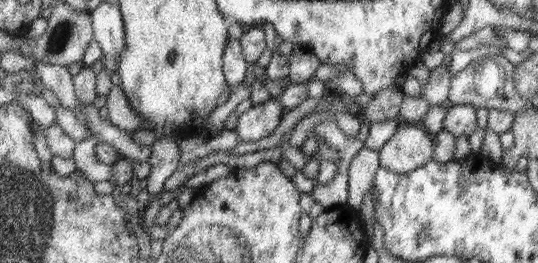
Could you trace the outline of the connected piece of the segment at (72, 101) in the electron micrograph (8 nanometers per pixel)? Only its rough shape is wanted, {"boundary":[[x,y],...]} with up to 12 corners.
{"boundary":[[35,59],[43,88],[52,90],[65,109],[81,107],[66,66]]}

